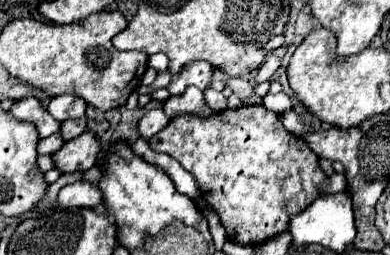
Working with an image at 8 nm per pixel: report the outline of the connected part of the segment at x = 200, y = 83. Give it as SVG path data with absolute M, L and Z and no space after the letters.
M192 61L192 63L184 65L178 75L172 77L172 81L168 83L166 89L170 91L170 95L180 95L190 85L196 85L198 89L204 91L208 87L208 83L210 83L212 71L214 71L214 67L210 63L206 63L206 61Z

